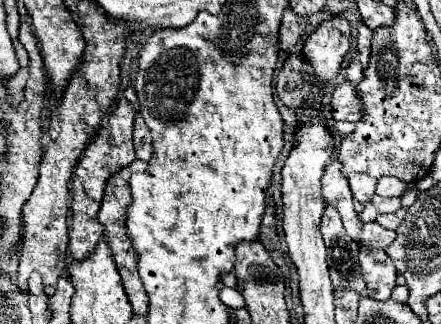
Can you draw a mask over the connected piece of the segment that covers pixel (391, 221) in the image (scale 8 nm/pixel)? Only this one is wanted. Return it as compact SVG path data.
M397 211L397 213L393 213L393 215L379 215L377 217L377 223L379 225L383 225L385 229L397 229L399 225L401 225L401 221L403 221L403 217L405 217L405 213L407 211Z

